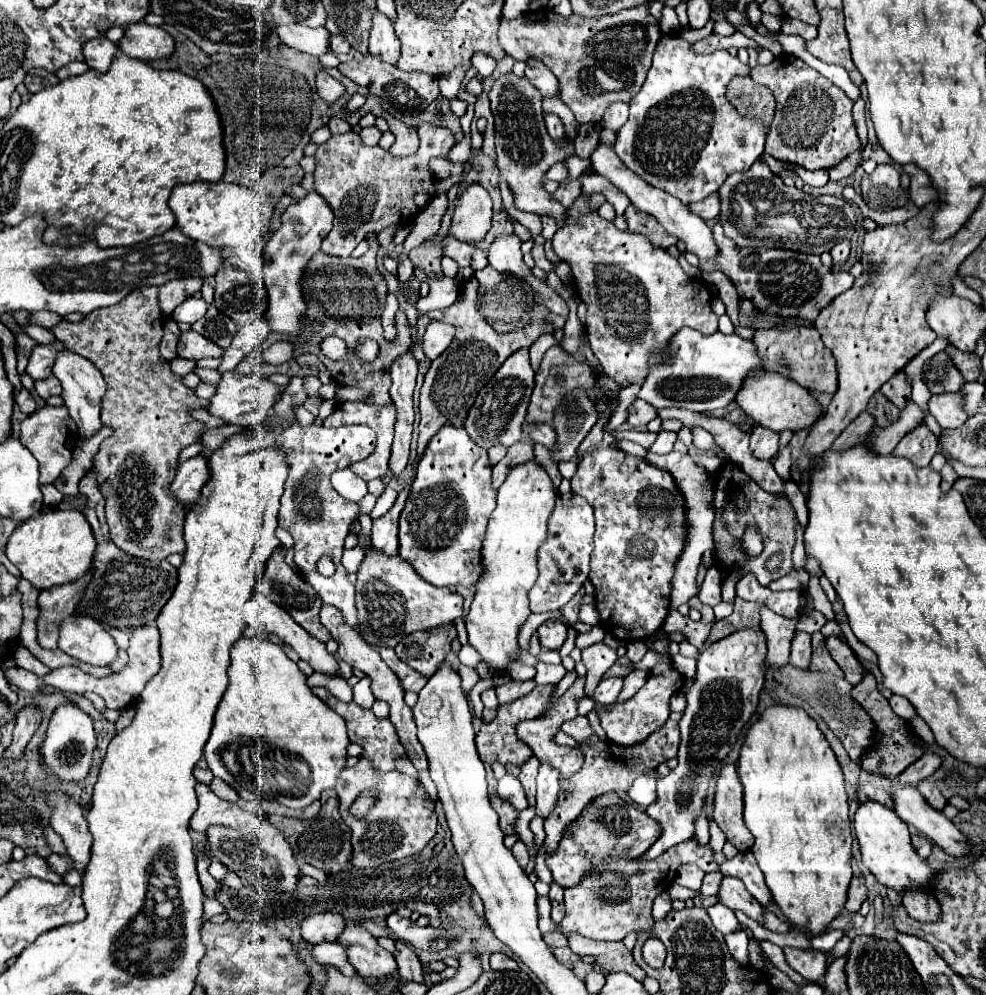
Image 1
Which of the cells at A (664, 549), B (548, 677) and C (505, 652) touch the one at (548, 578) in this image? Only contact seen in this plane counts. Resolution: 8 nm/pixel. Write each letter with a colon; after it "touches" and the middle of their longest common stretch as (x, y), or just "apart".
A: touches (594, 527)
B: apart
C: touches (536, 554)

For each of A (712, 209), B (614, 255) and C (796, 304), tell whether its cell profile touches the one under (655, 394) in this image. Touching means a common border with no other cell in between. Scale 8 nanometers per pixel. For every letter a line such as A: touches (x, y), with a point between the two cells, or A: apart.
A: apart
B: touches (667, 345)
C: apart

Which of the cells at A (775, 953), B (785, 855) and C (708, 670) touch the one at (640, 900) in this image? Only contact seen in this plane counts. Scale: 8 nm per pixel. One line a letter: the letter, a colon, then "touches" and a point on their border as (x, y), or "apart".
A: apart
B: apart
C: touches (666, 850)

